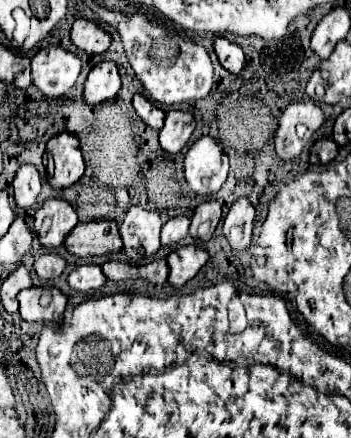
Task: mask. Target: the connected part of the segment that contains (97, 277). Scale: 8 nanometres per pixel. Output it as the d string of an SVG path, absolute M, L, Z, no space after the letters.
M84 264L78 266L74 272L70 272L68 276L68 284L70 288L78 290L78 292L88 292L88 290L98 290L100 286L104 286L106 278L100 270L100 266L96 264Z

